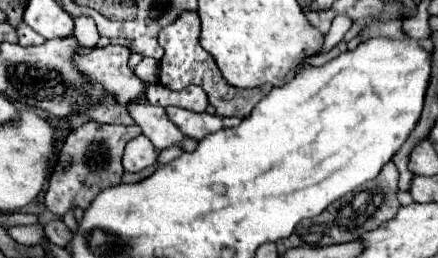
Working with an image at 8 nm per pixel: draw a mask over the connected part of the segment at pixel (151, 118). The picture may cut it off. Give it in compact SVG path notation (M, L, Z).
M132 101L128 103L128 113L142 133L154 143L156 151L162 151L170 145L180 145L184 151L194 151L198 145L198 141L182 135L182 131L168 119L162 107Z

